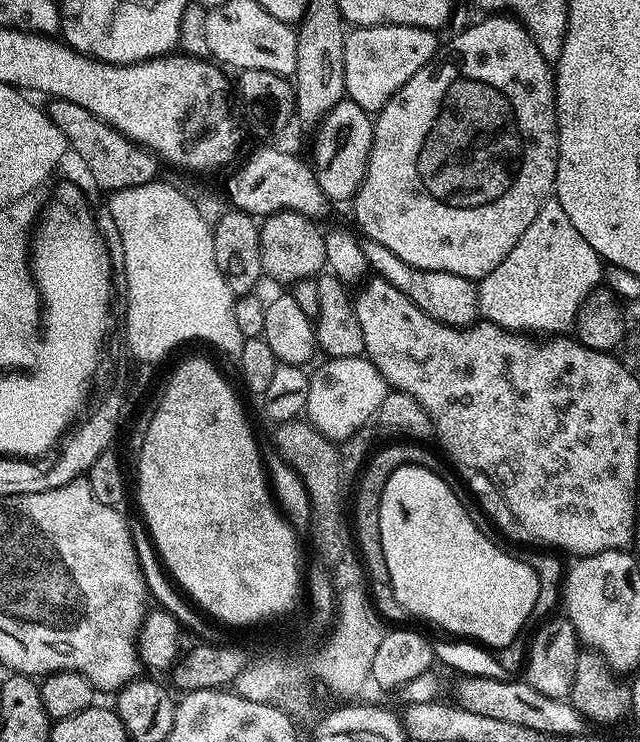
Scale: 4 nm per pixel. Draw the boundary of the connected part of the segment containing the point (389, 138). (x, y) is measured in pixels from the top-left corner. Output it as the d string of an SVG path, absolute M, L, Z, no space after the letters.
M488 14L485 20L464 28L448 44L448 49L441 51L436 59L428 64L386 106L380 109L372 126L372 149L368 159L368 169L360 189L356 191L355 227L367 239L373 240L378 246L386 246L393 254L398 254L402 262L410 262L410 266L422 270L442 270L446 274L458 274L462 278L479 282L484 279L494 266L518 246L518 238L526 234L526 229L534 218L538 218L538 210L553 195L558 184L558 169L560 167L560 133L556 127L556 77L553 65L538 50L534 38L528 29L512 14Z

